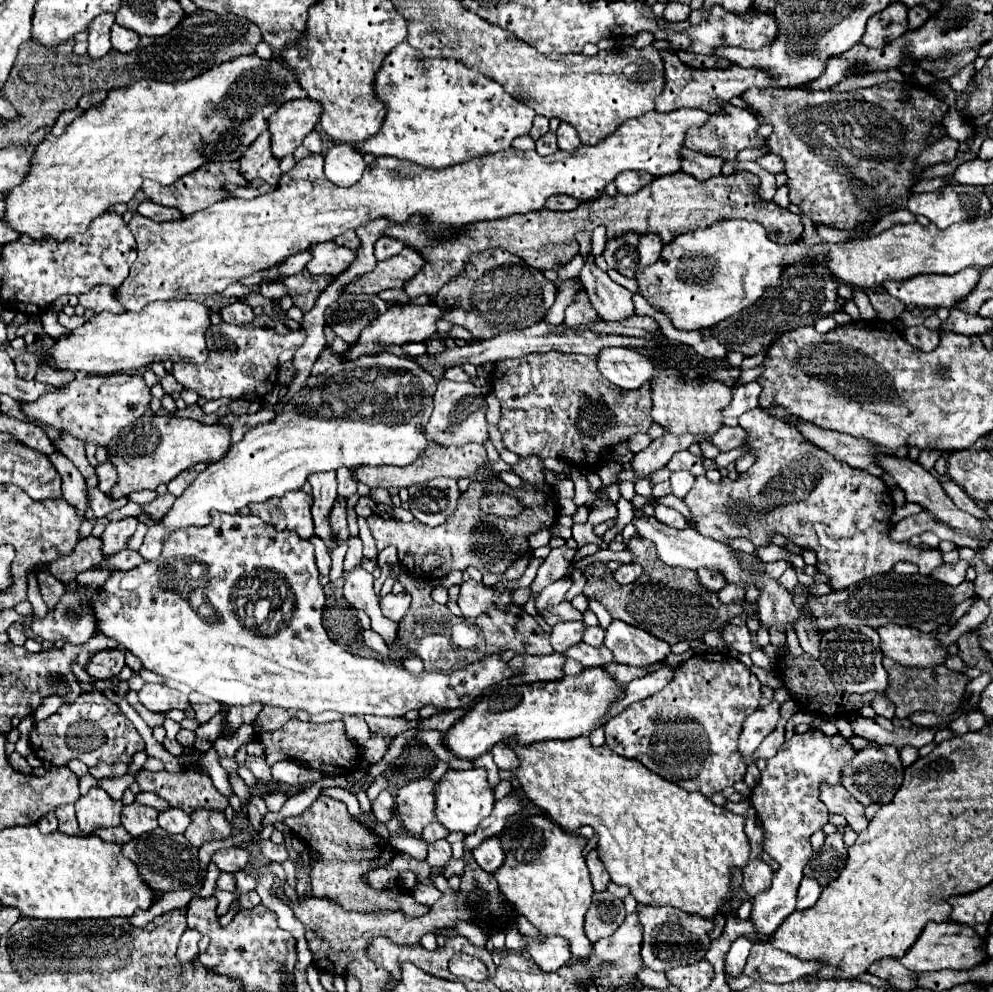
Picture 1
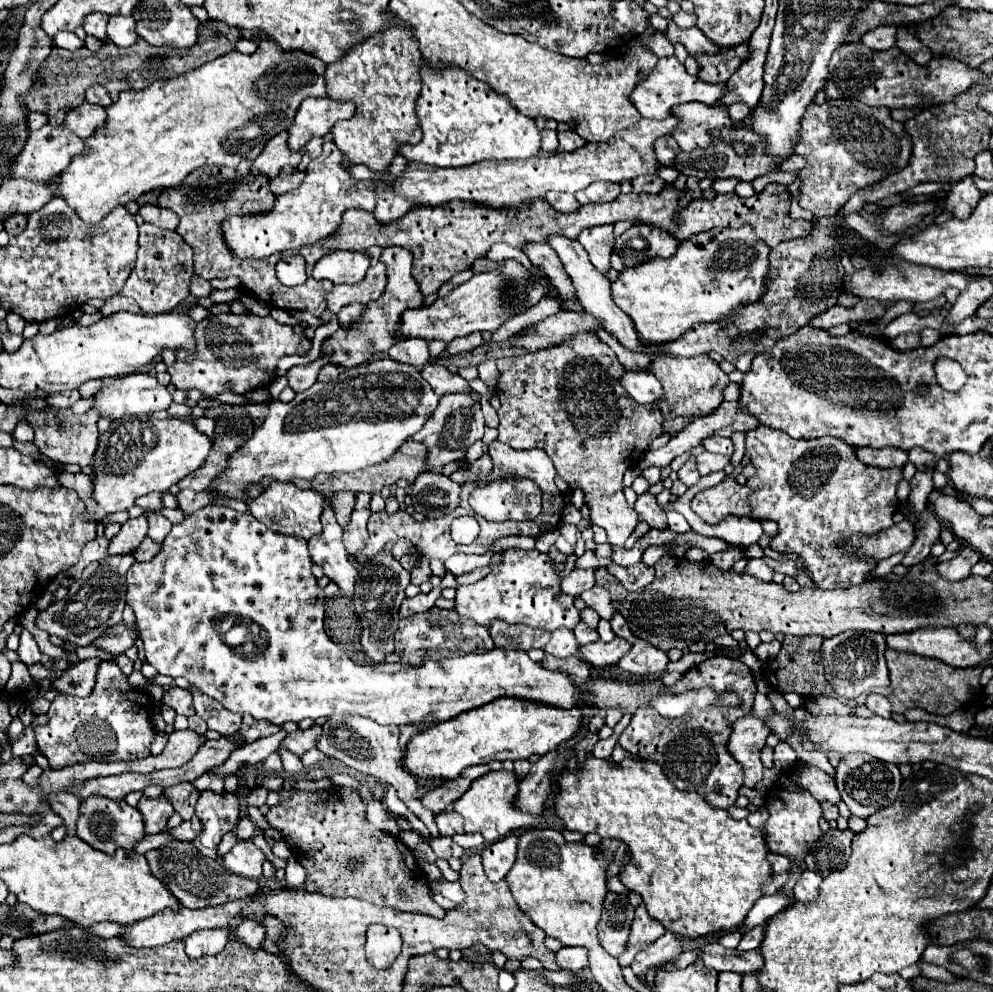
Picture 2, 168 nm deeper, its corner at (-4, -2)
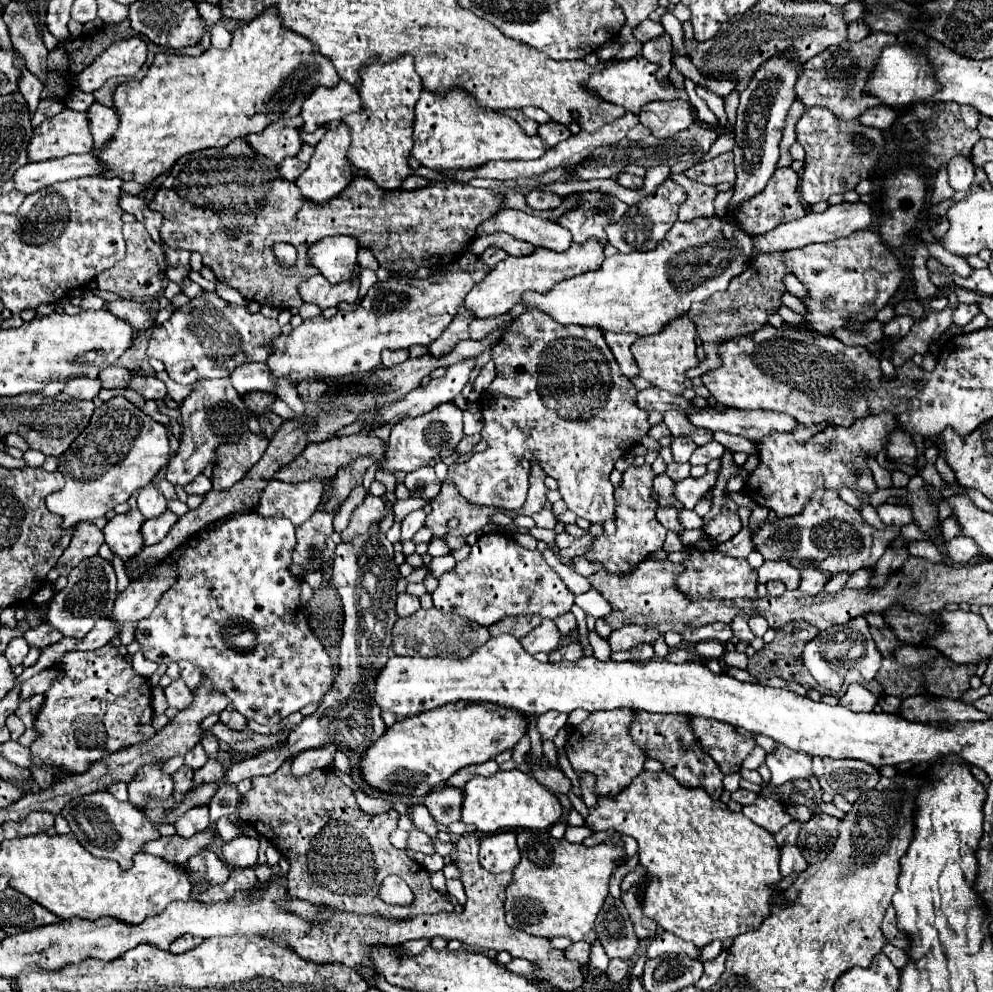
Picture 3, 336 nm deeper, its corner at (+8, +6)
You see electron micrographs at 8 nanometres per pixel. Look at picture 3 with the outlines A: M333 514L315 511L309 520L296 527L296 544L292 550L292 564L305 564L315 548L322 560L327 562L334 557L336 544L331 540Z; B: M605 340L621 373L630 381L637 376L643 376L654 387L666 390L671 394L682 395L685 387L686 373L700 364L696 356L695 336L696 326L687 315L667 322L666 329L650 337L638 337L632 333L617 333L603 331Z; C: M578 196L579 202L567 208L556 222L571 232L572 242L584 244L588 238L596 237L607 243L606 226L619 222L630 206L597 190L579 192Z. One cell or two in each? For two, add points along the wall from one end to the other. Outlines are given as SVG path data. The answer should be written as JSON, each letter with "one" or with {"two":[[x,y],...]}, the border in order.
{"A":"one","B":{"two":[[638,337],[630,344],[629,348],[640,374]]},"C":"one"}

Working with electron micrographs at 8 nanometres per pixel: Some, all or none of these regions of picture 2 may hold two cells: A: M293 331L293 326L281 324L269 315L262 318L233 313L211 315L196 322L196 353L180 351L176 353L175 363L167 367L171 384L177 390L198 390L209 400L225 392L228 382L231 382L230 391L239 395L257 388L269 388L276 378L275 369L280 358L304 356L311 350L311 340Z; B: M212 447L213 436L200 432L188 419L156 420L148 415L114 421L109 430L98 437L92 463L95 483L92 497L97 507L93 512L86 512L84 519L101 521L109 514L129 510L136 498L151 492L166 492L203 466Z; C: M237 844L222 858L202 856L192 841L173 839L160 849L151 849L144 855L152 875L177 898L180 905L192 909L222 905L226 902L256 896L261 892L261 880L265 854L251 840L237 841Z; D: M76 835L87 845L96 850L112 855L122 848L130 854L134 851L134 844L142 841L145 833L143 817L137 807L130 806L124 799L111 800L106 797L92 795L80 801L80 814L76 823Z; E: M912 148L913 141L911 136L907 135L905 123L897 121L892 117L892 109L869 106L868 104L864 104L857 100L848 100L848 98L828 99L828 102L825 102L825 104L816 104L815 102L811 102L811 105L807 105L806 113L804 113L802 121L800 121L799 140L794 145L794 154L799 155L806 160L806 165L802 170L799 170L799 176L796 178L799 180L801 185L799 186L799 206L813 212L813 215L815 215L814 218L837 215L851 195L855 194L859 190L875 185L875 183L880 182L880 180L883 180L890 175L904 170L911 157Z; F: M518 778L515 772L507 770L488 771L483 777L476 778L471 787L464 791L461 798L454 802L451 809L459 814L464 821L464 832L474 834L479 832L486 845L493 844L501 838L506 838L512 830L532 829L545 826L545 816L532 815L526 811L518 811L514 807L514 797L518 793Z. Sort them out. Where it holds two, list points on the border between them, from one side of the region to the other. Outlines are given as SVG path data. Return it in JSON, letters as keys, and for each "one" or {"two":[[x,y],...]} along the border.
{"A":"one","B":"one","C":{"two":[[222,858],[223,864],[232,872],[258,880]]},"D":"one","E":"one","F":"one"}

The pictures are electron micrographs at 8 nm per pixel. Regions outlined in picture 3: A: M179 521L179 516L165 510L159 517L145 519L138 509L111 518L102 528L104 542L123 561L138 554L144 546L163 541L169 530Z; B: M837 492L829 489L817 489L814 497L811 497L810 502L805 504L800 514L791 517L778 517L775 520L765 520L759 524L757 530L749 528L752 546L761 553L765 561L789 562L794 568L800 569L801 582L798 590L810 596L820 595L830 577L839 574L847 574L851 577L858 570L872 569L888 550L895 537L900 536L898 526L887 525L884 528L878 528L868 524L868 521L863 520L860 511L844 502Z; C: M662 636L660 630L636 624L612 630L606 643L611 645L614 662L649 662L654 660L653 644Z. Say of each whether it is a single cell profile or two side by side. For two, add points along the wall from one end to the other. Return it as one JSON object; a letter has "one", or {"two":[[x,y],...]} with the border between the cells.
{"A":{"two":[[145,519],[139,530],[144,545]]},"B":{"two":[[800,569],[804,566],[813,566],[829,577]]},"C":{"two":[[652,645],[650,643],[643,643],[626,650],[612,652]]}}

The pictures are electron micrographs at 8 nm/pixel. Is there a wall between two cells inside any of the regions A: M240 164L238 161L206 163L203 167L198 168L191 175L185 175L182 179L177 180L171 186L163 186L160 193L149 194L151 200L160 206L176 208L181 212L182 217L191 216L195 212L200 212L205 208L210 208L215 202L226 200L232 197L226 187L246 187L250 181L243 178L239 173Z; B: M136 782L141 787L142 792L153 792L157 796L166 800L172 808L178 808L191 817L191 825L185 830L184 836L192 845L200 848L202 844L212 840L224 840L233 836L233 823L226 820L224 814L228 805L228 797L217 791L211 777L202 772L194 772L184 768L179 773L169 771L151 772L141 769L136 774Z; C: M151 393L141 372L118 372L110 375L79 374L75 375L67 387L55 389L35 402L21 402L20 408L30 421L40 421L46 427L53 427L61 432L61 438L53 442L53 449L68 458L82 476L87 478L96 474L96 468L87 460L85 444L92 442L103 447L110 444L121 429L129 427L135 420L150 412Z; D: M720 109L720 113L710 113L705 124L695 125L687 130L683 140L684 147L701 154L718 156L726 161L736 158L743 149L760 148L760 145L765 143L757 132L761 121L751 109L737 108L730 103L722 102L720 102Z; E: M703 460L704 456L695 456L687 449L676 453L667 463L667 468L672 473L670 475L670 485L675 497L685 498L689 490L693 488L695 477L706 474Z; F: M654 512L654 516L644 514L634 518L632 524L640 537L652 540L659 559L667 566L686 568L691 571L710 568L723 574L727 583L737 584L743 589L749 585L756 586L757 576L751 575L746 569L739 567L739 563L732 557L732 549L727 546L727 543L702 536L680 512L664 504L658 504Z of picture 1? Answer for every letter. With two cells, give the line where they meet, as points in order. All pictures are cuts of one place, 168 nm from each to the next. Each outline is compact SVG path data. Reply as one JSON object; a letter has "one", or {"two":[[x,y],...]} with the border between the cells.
{"A":"one","B":{"two":[[223,811],[198,807],[189,814]]},"C":{"two":[[59,430],[66,430],[85,443]]},"D":"one","E":{"two":[[672,473],[680,469],[689,471],[696,476]]},"F":{"two":[[653,517],[662,523],[679,529],[689,523]]}}

